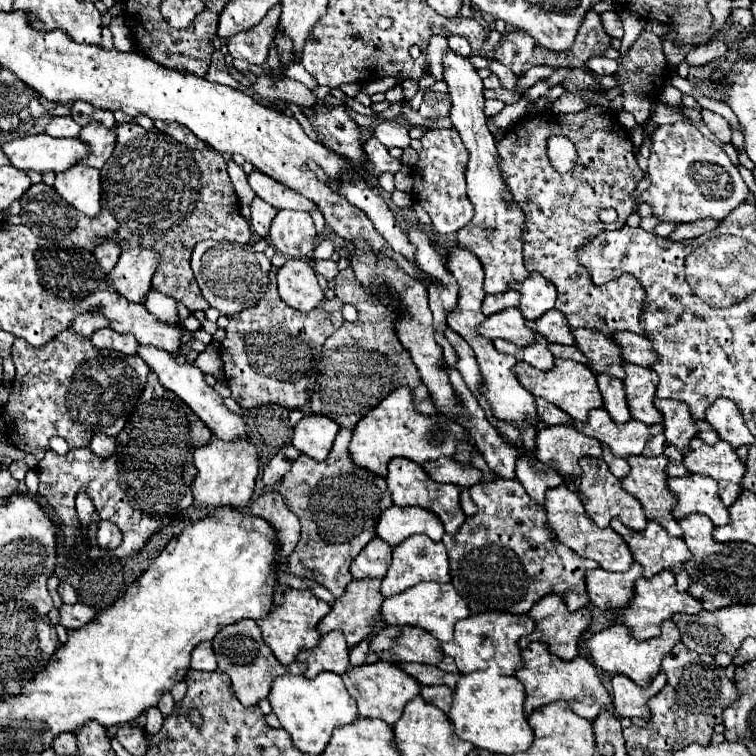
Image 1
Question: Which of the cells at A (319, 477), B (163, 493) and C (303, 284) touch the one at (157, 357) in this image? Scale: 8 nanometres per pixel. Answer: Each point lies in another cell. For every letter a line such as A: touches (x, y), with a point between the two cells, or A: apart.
A: apart
B: touches (183, 402)
C: apart

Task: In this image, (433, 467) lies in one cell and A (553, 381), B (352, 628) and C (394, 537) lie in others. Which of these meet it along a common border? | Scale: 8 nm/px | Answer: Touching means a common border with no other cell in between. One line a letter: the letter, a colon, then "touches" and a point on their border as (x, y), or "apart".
A: apart
B: apart
C: apart

